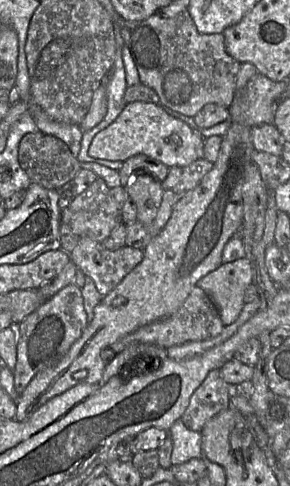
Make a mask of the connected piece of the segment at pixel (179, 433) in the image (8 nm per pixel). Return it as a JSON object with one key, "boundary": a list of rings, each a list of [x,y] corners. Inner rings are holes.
{"boundary":[[[182,419],[174,422],[168,432],[173,440],[172,465],[179,465],[193,458],[202,457],[201,432],[189,429]]]}

